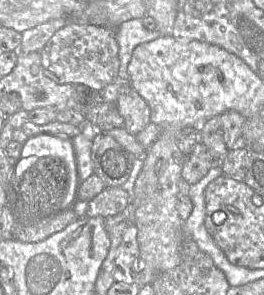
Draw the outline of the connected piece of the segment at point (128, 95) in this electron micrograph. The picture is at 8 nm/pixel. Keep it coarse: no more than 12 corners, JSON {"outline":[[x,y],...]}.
{"outline":[[125,82],[117,108],[136,136],[150,123],[147,102]]}

